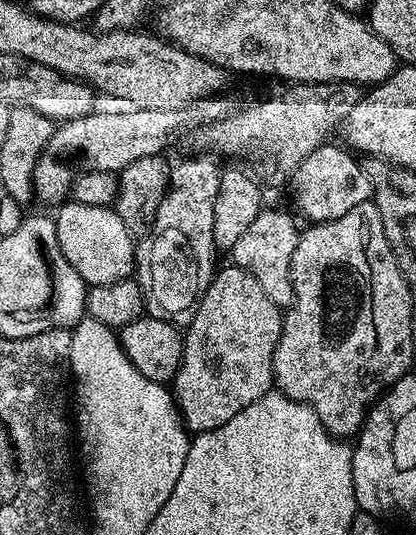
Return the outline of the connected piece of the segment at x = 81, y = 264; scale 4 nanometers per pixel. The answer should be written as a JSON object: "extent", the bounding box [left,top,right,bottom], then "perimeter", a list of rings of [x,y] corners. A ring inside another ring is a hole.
{"extent":[53,202,137,284],"perimeter":[[[67,202],[56,212],[59,213],[54,213],[53,219],[61,254],[65,254],[69,266],[81,274],[84,284],[112,284],[126,280],[134,273],[137,244],[125,222],[121,222],[115,213],[114,207],[102,208]]]}

